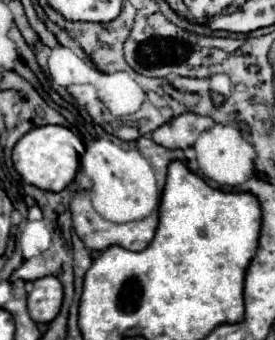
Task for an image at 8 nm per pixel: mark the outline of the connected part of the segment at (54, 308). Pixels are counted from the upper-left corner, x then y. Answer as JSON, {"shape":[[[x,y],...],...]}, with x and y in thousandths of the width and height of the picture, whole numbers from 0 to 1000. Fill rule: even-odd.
{"shape":[[[196,812],[124,824],[124,853],[102,865],[102,918],[124,947],[182,947],[225,900],[225,835]]]}

